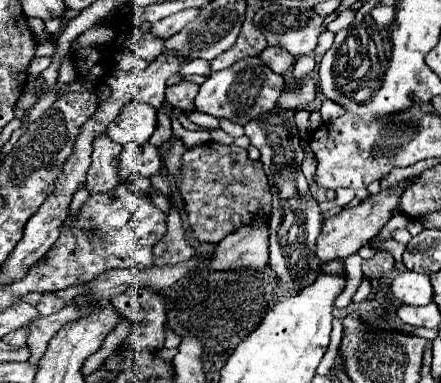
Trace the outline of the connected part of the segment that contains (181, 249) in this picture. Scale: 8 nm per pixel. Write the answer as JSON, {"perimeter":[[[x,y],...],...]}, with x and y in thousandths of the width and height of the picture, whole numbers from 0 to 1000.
{"perimeter":[[[388,543],[388,559],[379,569],[379,606],[370,627],[356,632],[347,648],[347,674],[351,674],[351,695],[401,689],[438,674],[438,648],[420,627],[410,569],[397,543]]]}

